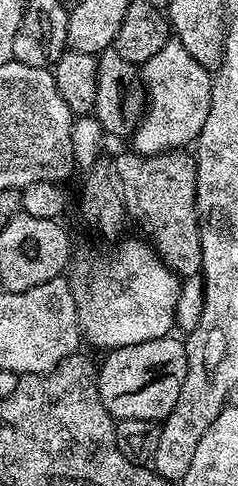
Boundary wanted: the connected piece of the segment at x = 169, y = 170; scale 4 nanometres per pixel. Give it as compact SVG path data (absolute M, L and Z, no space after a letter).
M174 150L160 152L157 156L128 154L129 156L118 158L117 168L115 164L115 176L119 181L121 197L125 200L128 219L137 220L138 226L146 232L144 235L151 241L161 261L181 278L198 275L201 271L201 234L197 214L197 161L187 153L188 151L185 150Z

